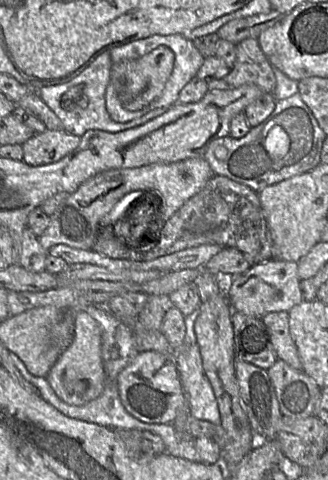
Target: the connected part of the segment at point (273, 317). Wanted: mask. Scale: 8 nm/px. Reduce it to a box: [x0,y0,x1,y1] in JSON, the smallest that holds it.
[262,311,302,370]

